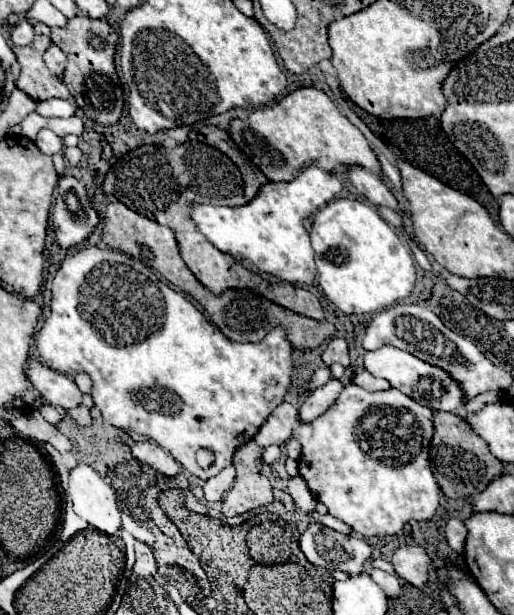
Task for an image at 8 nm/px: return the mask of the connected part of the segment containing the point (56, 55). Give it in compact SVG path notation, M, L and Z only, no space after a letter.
M52 45L46 55L44 55L46 67L50 69L50 73L54 77L58 77L58 81L64 81L64 67L66 67L66 55L60 51L58 45Z

